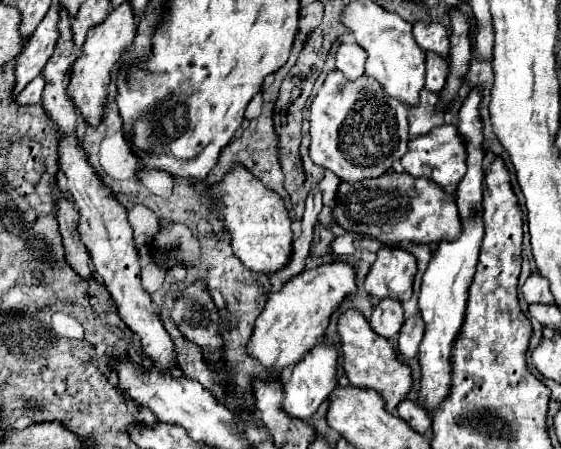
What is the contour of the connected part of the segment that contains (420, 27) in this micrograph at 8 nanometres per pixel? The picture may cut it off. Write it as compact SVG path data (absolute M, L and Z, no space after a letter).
M417 20L413 24L413 36L415 36L415 42L423 50L431 50L431 52L437 52L441 56L447 56L447 52L449 52L449 34L443 26L439 26L435 22Z

